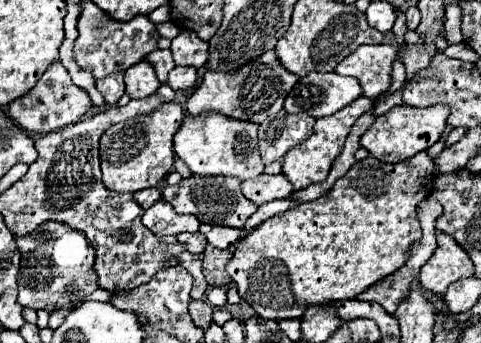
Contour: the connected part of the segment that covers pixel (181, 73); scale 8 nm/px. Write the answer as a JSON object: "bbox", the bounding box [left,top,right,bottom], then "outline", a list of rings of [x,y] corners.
{"bbox":[168,66,198,90],"outline":[[[176,66],[170,76],[168,76],[168,86],[172,90],[186,90],[190,86],[194,86],[198,74],[196,68],[184,68],[184,66]]]}

